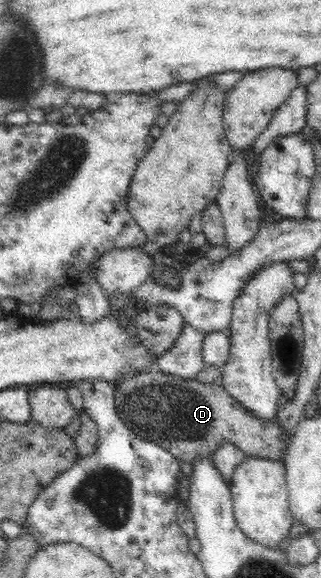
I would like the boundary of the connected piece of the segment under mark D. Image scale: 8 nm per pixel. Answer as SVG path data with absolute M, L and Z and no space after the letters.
M158 369L122 378L117 382L113 392L113 403L116 416L130 429L130 432L142 440L149 440L167 450L180 463L194 465L197 460L211 458L222 446L229 442L243 454L254 458L278 460L286 454L286 446L281 441L281 432L277 422L263 422L245 409L219 383L202 383L198 379L183 379Z

